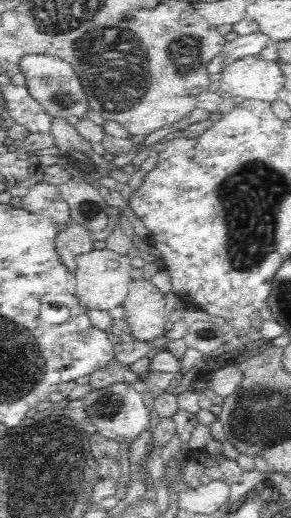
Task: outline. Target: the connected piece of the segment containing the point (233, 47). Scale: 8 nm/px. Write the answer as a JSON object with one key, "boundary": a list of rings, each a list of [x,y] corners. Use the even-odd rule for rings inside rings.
{"boundary":[[[261,32],[239,35],[231,41],[226,41],[223,50],[210,62],[207,68],[210,74],[221,72],[226,66],[229,66],[236,60],[244,59],[246,56],[257,55],[269,44],[274,42],[272,38]]]}

